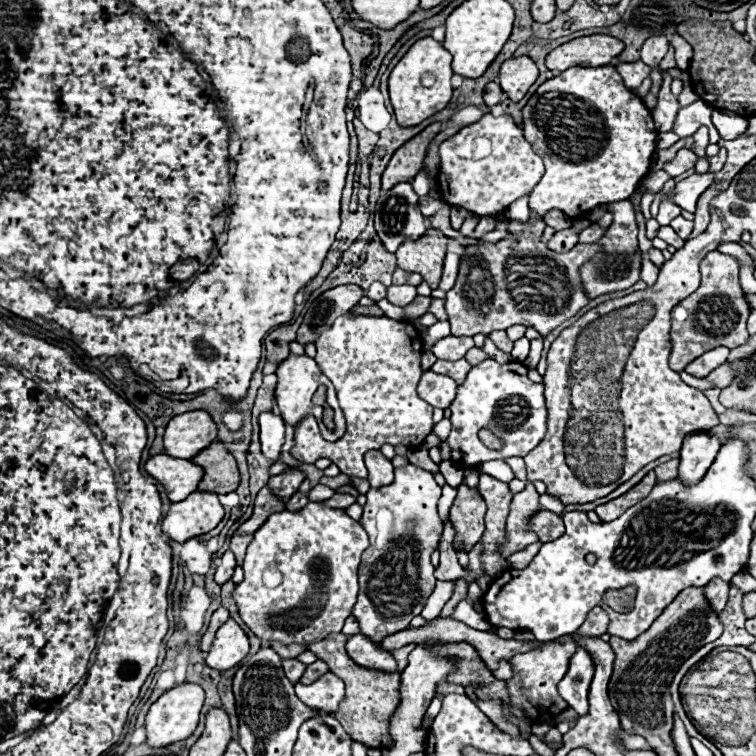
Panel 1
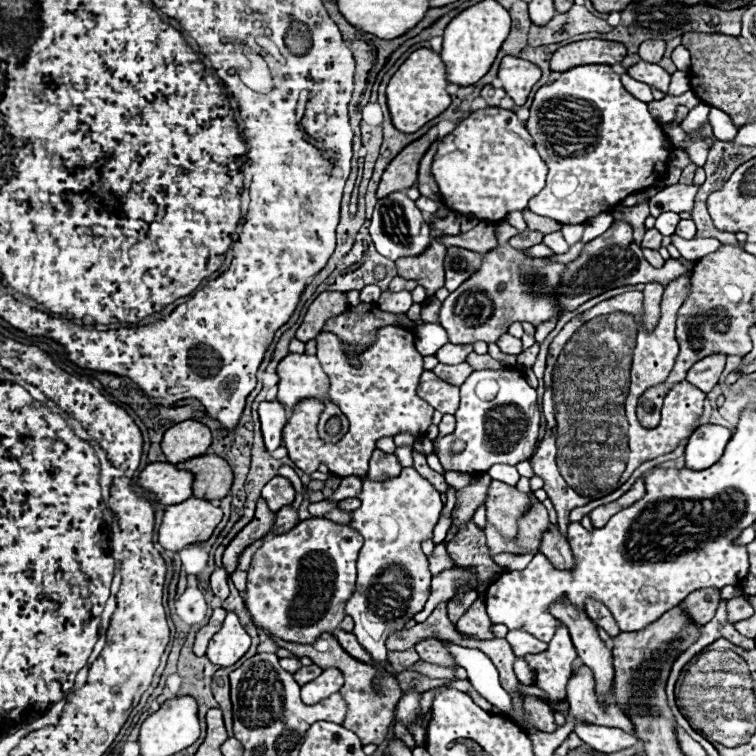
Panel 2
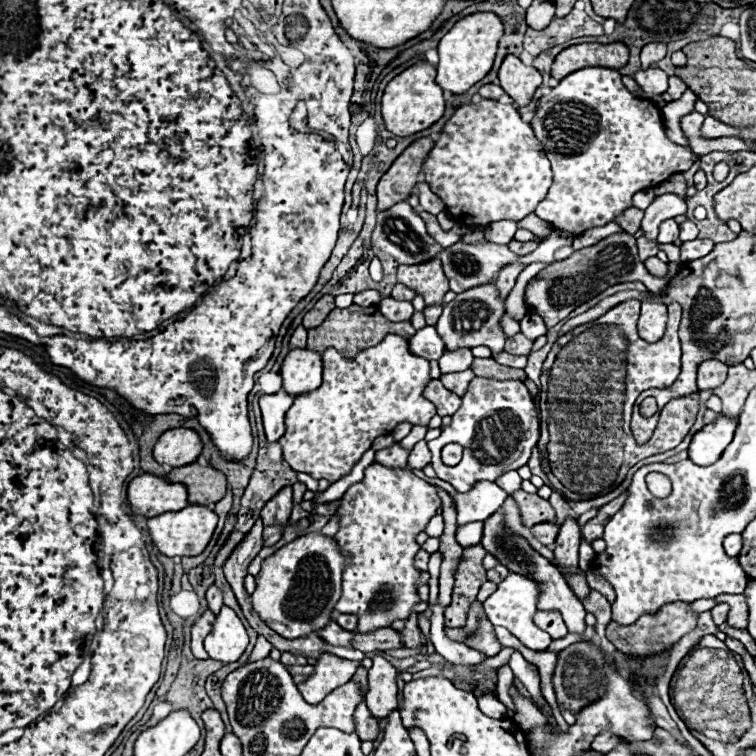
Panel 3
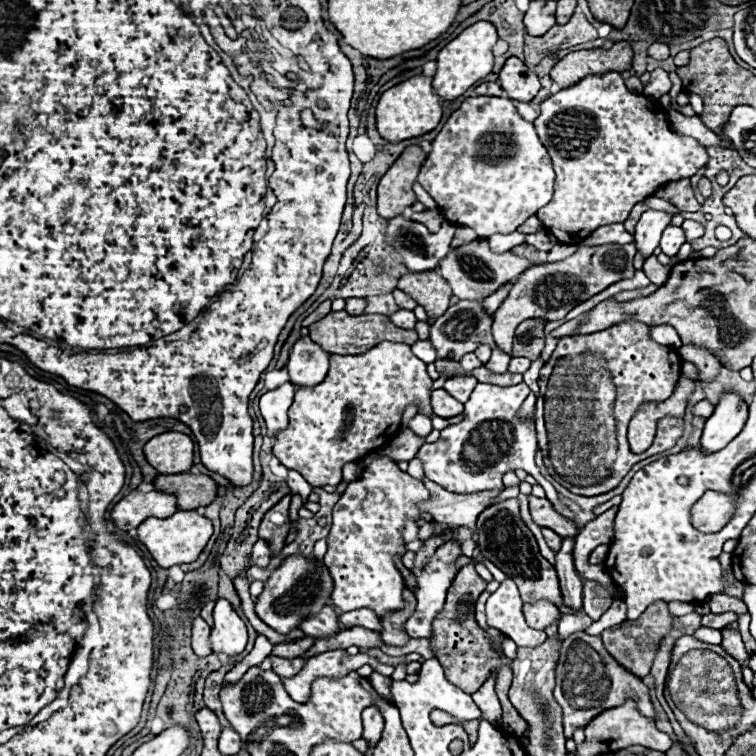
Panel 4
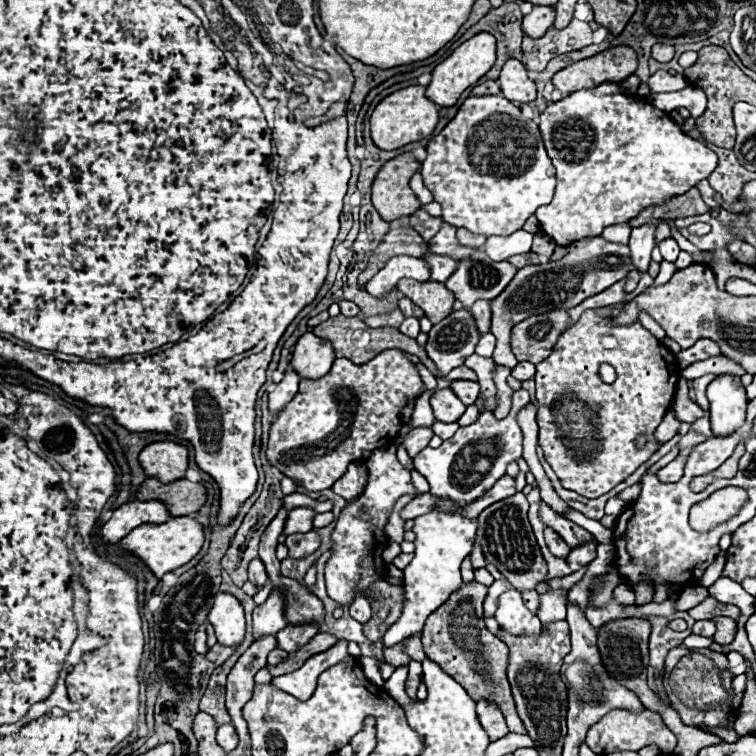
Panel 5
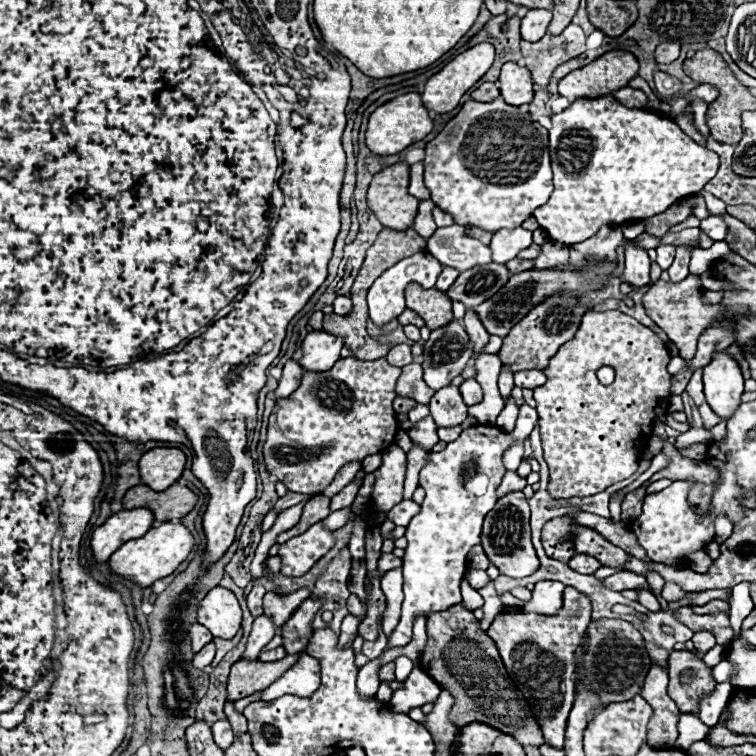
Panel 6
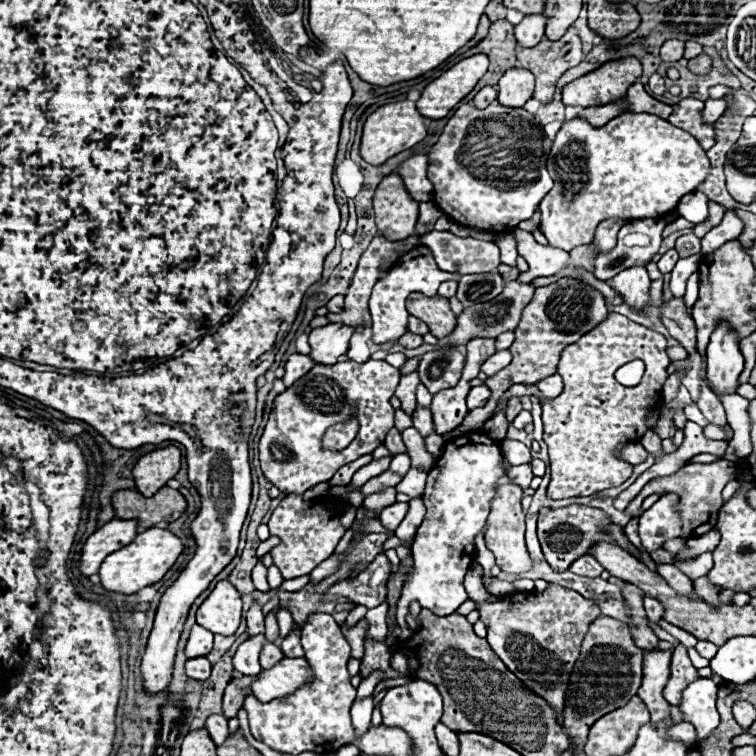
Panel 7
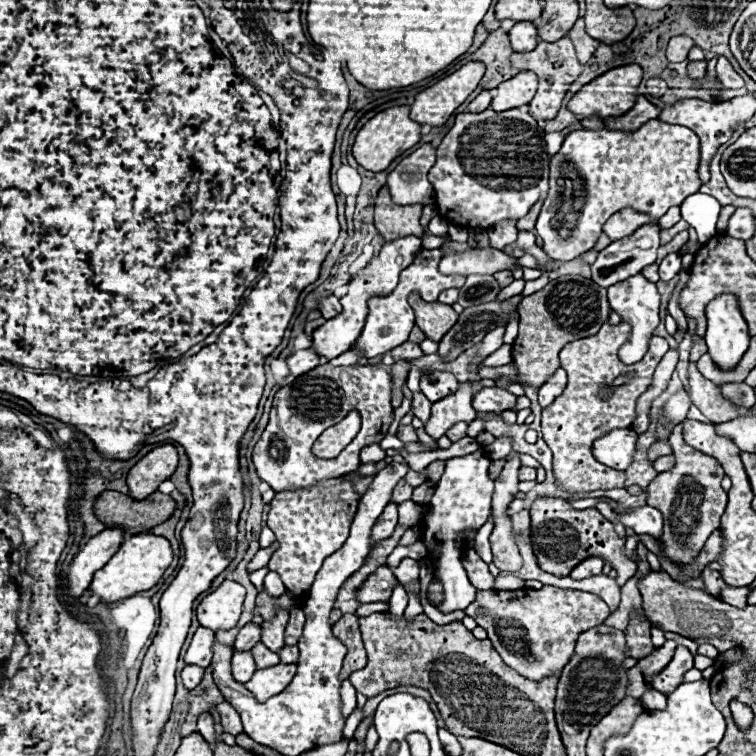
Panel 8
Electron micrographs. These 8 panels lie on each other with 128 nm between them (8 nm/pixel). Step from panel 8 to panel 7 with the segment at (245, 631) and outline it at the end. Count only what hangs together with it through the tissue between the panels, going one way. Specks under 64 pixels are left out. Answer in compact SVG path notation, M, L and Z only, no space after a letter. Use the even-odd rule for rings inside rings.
M252 606L246 612L246 622L248 622L248 638L254 638L254 634L264 634L264 614L260 612L260 606Z

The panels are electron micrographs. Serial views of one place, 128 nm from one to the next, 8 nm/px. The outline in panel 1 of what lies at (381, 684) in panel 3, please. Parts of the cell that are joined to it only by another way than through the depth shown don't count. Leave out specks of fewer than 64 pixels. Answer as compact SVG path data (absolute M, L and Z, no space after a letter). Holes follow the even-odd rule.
M404 466L396 468L396 480L390 486L382 486L378 490L370 488L366 494L364 514L362 514L362 528L370 536L370 546L362 554L360 564L360 594L358 602L352 608L352 616L360 624L360 632L370 638L374 644L380 644L382 638L396 634L398 630L406 630L410 626L410 620L418 616L428 600L428 596L434 590L436 578L434 578L434 566L430 564L430 554L436 550L440 534L442 534L442 522L438 518L438 498L442 488L436 484L434 476L418 466Z

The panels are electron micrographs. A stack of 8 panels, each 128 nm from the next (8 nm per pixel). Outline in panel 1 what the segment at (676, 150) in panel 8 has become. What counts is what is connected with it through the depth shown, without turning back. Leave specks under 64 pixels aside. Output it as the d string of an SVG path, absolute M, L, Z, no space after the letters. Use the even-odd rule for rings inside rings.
M572 66L564 70L552 80L546 80L536 90L536 94L524 106L522 114L524 136L546 166L542 180L538 186L534 186L528 198L530 210L540 216L548 214L550 210L560 210L568 218L578 218L600 204L626 200L642 184L644 176L652 170L652 164L656 160L658 130L654 126L652 114L644 102L624 86L614 66Z

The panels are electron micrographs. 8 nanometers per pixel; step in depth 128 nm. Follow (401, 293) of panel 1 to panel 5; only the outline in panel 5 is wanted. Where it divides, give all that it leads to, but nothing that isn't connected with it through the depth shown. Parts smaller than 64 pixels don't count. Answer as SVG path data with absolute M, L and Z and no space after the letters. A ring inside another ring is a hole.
M406 318L400 326L400 332L410 336L410 338L416 338L420 334L420 326L418 326L418 318Z

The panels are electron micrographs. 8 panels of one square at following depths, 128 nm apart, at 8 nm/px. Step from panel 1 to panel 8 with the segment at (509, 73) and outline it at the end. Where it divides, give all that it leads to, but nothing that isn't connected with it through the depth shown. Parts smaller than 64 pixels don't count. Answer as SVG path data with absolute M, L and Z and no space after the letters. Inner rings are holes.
M520 72L496 88L496 96L492 98L490 108L502 112L530 104L530 100L536 94L536 88L538 88L538 76L534 72Z

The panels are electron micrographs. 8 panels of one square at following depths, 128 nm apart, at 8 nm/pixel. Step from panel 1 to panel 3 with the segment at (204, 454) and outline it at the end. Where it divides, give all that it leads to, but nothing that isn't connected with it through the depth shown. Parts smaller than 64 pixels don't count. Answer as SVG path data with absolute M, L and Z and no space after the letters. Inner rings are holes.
M188 464L182 468L174 468L164 476L168 482L180 482L188 490L188 504L210 506L222 500L226 494L226 476L210 466Z

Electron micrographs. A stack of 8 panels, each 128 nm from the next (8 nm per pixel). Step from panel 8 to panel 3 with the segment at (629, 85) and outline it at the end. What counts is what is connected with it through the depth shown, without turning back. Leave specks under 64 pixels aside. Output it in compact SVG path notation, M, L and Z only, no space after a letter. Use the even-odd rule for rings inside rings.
M622 42L614 44L578 44L562 50L552 64L552 78L562 80L566 74L586 66L622 68L628 62L628 46Z

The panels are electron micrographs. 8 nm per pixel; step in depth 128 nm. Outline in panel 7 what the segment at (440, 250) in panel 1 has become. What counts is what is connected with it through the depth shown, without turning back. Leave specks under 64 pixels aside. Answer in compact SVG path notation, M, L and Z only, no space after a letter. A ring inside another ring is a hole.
M412 292L406 300L406 308L412 316L426 322L430 328L430 334L436 338L448 336L456 326L456 314L450 310L446 298L440 298L440 296L428 298L424 294Z

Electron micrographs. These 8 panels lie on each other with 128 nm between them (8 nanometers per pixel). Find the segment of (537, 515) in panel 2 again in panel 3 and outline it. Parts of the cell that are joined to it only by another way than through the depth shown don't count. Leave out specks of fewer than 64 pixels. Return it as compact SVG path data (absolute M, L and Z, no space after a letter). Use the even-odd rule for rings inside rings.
M542 522L542 524L534 524L532 528L532 534L544 544L544 546L552 546L556 536L558 536L558 524L548 524L548 522Z

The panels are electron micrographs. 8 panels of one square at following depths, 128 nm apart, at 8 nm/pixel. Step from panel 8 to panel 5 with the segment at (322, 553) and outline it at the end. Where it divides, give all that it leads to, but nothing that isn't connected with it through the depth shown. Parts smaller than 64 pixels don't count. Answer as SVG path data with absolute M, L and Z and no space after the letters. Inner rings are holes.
M314 530L306 534L290 534L286 538L286 546L288 546L288 556L292 560L302 560L320 548L320 536Z

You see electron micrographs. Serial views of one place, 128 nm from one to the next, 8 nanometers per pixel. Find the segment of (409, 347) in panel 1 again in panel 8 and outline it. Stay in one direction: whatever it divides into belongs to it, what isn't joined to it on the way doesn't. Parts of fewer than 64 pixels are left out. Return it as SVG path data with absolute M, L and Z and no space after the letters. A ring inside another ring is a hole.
M322 364L316 366L314 370L310 370L308 374L298 376L292 384L282 386L276 396L274 396L274 406L272 406L272 414L270 414L270 422L266 426L266 430L262 432L260 440L254 446L252 452L252 462L256 466L256 474L262 482L266 482L272 490L280 492L280 490L290 490L290 488L304 488L304 486L314 486L326 478L338 478L344 476L348 472L354 472L360 466L360 450L368 444L380 442L386 434L388 428L394 420L394 408L390 404L390 392L392 392L392 378L386 370L378 368L378 366L330 366L330 364ZM356 410L362 418L362 428L356 434L354 442L350 442L348 448L342 450L342 454L334 460L320 460L312 454L312 444L316 442L316 438L330 426L338 424L342 418L346 418L348 412Z

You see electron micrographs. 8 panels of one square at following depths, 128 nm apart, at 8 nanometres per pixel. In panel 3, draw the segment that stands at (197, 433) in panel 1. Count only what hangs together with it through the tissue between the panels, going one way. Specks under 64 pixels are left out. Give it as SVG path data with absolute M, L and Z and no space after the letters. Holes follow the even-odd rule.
M188 428L166 430L154 444L154 460L162 466L186 466L202 452L200 436Z

